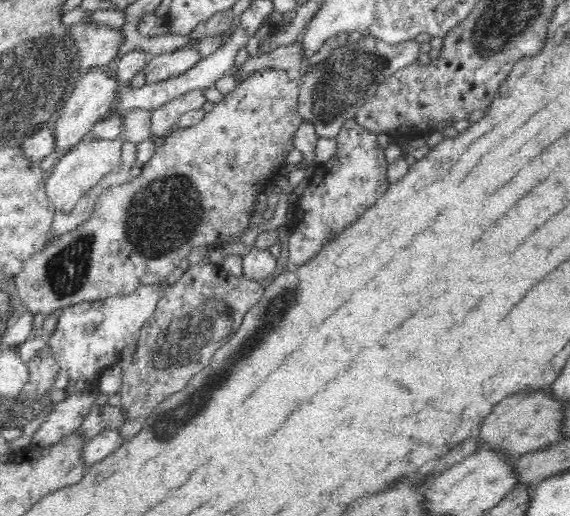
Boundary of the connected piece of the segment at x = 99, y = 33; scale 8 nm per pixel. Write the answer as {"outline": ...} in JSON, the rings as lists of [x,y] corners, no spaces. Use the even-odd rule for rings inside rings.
{"outline":[[[98,23],[72,24],[67,30],[73,42],[78,74],[106,68],[116,59],[115,50],[122,39],[118,30]]]}

